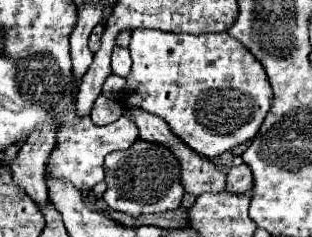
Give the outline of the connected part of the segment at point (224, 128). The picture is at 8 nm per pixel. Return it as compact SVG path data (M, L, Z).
M135 28L129 52L133 68L119 102L161 116L191 150L209 160L253 140L271 108L273 92L263 66L227 32L191 36Z

